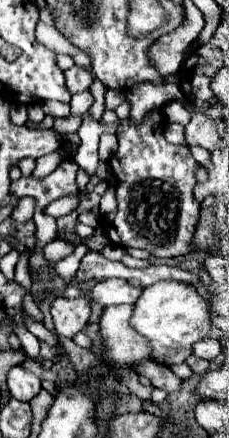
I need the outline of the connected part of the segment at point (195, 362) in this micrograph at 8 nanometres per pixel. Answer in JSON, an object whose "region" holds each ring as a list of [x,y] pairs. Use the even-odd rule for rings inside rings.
{"region":[[[190,356],[190,358],[186,360],[186,364],[188,364],[188,366],[192,368],[192,372],[198,374],[198,376],[204,376],[209,367],[209,361],[202,358],[196,358],[196,356]]]}

